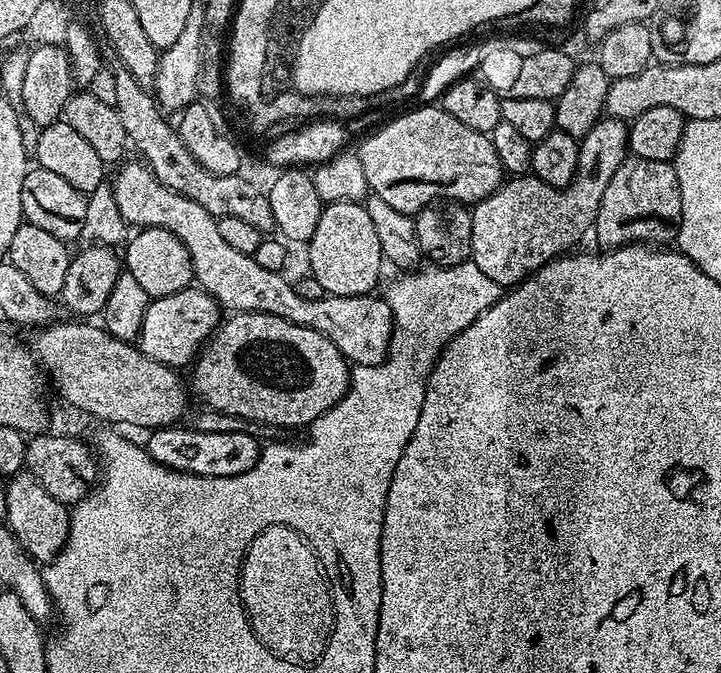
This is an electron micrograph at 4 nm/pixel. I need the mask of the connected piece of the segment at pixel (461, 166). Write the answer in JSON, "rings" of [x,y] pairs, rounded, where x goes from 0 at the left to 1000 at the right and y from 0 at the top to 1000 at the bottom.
{"rings":[[[601,158],[601,160],[577,160],[573,166],[560,166],[556,172],[546,174],[540,184],[533,184],[523,196],[513,198],[497,215],[497,224],[502,235],[502,248],[508,251],[508,270],[510,272],[515,290],[533,296],[541,306],[546,306],[546,312],[567,318],[584,315],[587,309],[595,308],[601,300],[610,299],[631,300],[645,306],[659,305],[660,299],[680,290],[702,262],[699,250],[693,245],[691,229],[682,215],[681,201],[664,196],[663,193],[652,193],[652,187],[641,187],[641,181],[635,181],[635,175],[624,175],[624,169],[619,169],[616,162],[609,158]]]}

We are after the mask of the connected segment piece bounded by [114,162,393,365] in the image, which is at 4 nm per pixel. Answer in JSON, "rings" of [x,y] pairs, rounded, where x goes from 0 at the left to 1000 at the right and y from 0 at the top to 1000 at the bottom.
{"rings":[[[173,242],[165,251],[168,256],[162,259],[161,267],[158,266],[161,299],[169,324],[178,334],[187,336],[190,340],[229,339],[236,342],[236,348],[245,351],[258,366],[266,385],[266,409],[270,421],[291,435],[305,452],[307,459],[320,461],[323,465],[368,464],[369,467],[380,467],[386,473],[397,473],[413,484],[441,490],[448,499],[458,502],[458,508],[463,508],[463,514],[469,514],[477,533],[490,542],[528,541],[533,536],[533,530],[538,526],[545,490],[544,462],[537,444],[527,441],[526,446],[521,437],[508,440],[456,440],[451,437],[447,443],[419,443],[419,437],[413,437],[409,421],[404,415],[398,416],[398,409],[358,395],[354,380],[336,377],[330,371],[325,371],[325,366],[312,360],[308,355],[308,348],[302,348],[301,322],[293,321],[275,300],[225,276],[219,270],[219,264],[214,264],[214,259],[207,253],[204,244],[187,242]]]}

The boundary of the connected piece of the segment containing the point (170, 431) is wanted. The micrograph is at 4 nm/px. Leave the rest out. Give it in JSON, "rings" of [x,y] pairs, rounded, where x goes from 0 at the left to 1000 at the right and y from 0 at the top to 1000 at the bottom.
{"rings":[[[259,633],[218,636],[202,655],[202,664],[214,686],[270,707],[323,707],[347,698],[361,684],[362,655],[340,642],[286,645]]]}

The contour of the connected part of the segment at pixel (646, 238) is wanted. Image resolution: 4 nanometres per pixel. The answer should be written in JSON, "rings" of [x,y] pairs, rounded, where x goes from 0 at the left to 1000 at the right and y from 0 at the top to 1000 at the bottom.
{"rings":[[[872,230],[870,238],[863,241],[863,247],[857,247],[857,253],[852,253],[852,264],[846,264],[845,273],[840,276],[840,288],[835,288],[835,300],[829,306],[829,324],[824,340],[824,352],[839,370],[847,371],[852,368],[863,368],[868,363],[890,363],[897,360],[904,366],[926,366],[936,358],[943,331],[946,330],[946,288],[940,276],[940,259],[936,248],[925,238],[903,238],[902,235],[885,235],[883,232]]]}

